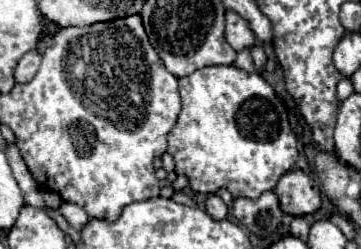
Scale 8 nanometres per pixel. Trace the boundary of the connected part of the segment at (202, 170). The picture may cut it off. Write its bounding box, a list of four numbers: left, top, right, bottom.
[167,66,299,198]

